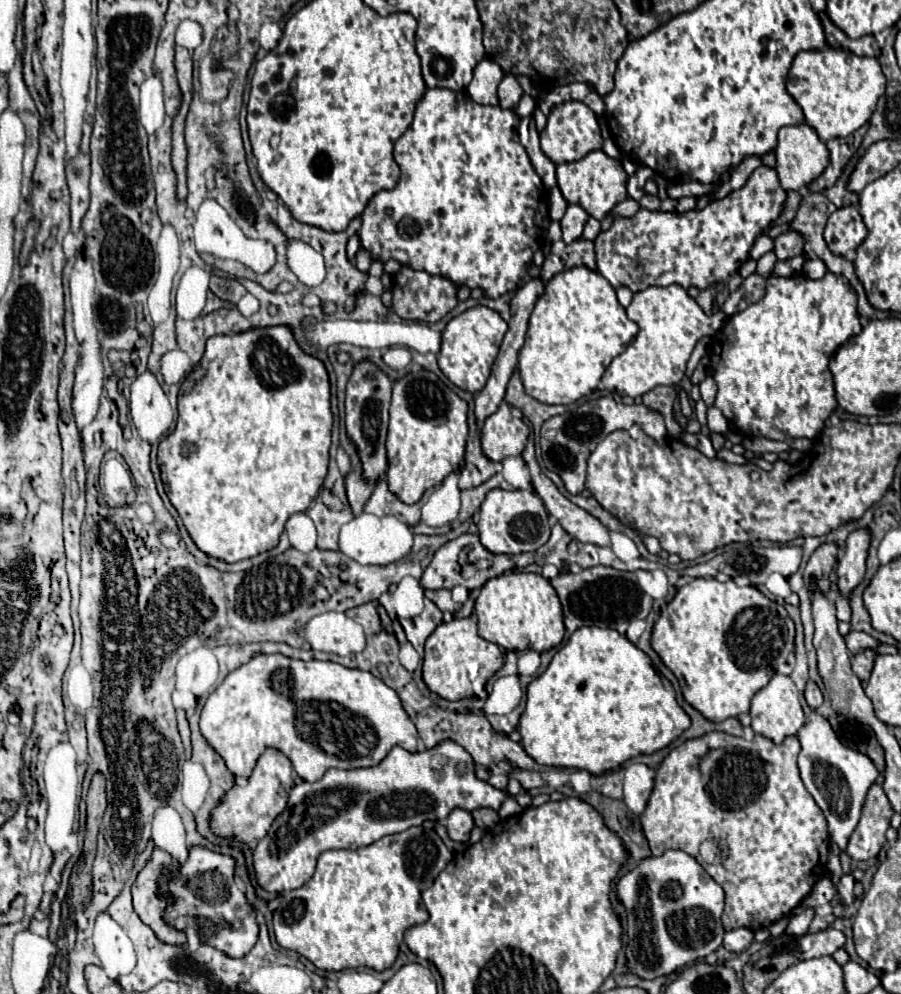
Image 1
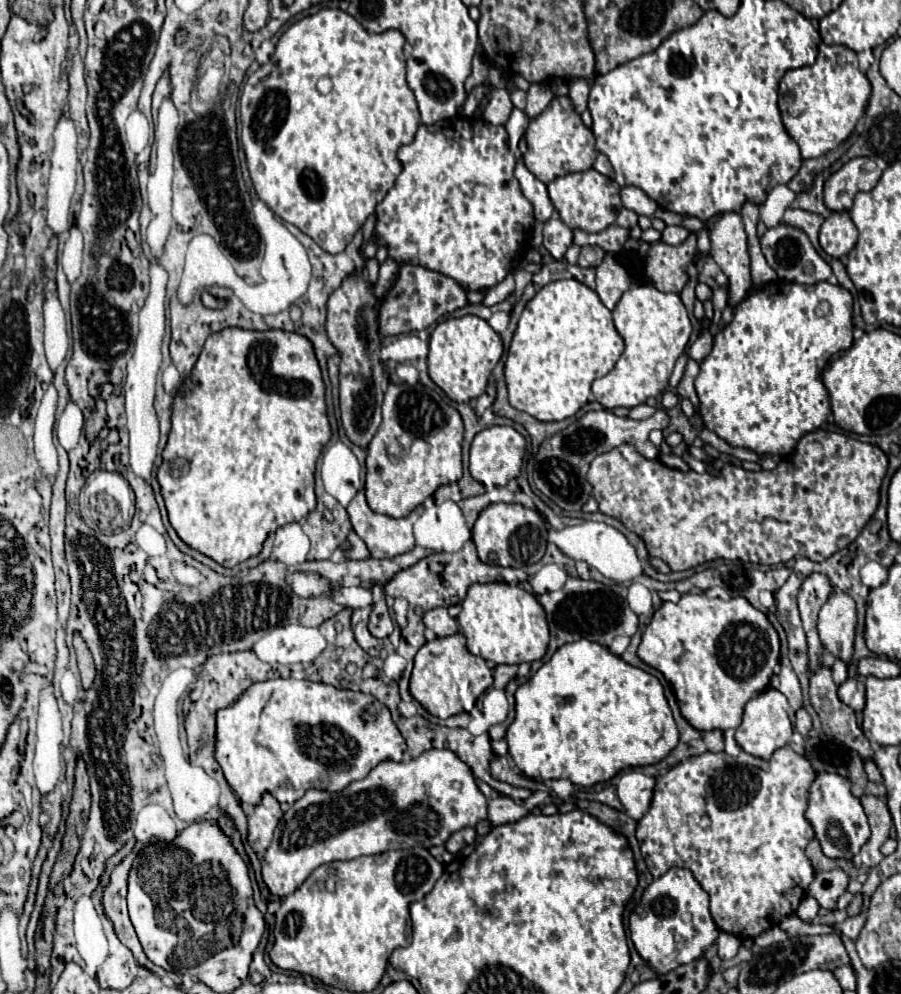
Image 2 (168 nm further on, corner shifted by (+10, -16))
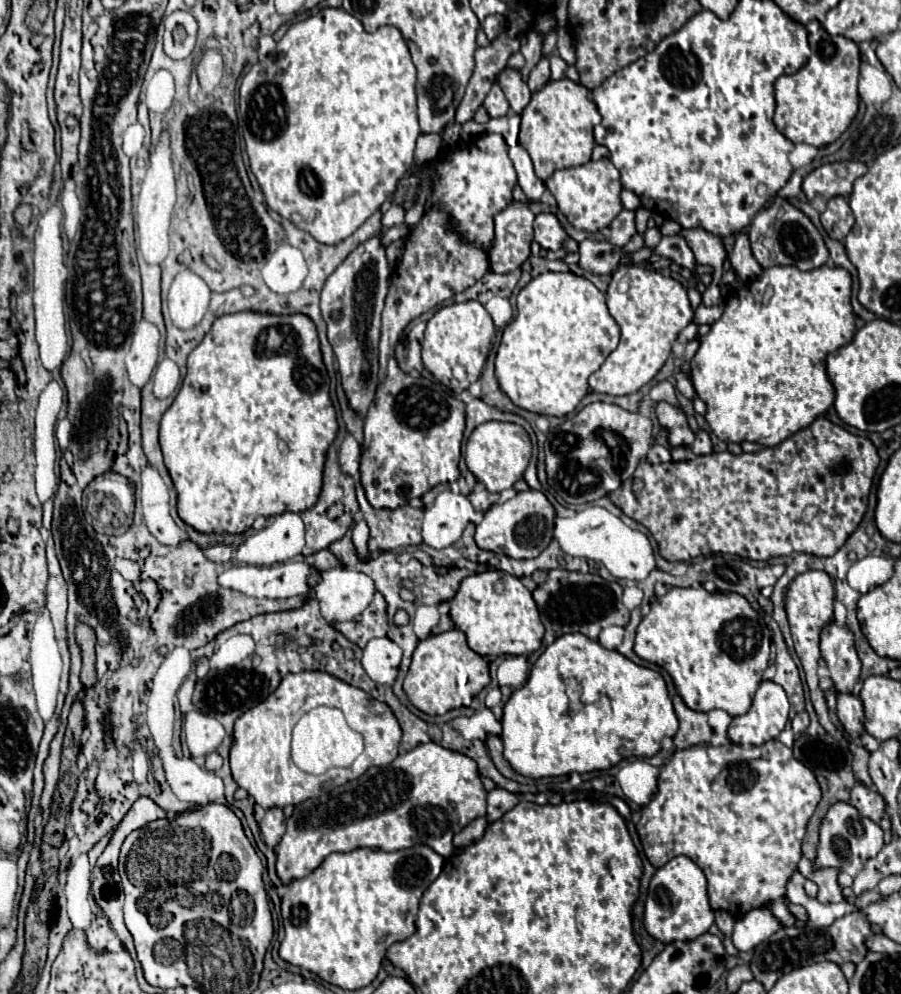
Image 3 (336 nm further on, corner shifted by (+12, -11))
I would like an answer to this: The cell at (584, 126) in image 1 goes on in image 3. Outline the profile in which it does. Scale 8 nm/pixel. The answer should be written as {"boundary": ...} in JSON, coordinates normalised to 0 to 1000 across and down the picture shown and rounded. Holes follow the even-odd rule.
{"boundary":[[[629,77],[620,81],[609,81],[600,92],[592,94],[587,106],[580,110],[578,116],[576,144],[585,150],[596,178],[605,182],[618,170],[651,164],[660,146],[658,128],[665,122],[667,116],[654,98],[654,90]]]}

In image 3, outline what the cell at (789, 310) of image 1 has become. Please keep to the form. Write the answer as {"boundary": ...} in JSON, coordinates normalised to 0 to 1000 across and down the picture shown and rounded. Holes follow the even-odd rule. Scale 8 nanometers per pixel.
{"boundary":[[[913,267],[900,273],[856,269],[847,271],[838,283],[807,297],[800,321],[778,339],[776,351],[767,361],[771,393],[785,407],[782,422],[800,444],[836,444],[847,450],[860,450],[920,411],[927,391],[918,379],[916,361],[929,349],[945,345],[949,337],[945,285],[945,275],[936,269]]]}

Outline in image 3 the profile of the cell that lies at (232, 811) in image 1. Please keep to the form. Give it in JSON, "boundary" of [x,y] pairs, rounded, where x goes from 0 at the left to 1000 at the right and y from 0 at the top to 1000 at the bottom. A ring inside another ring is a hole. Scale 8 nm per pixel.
{"boundary":[[[299,814],[294,818],[287,832],[290,832],[290,840],[292,840],[292,846],[296,848],[296,852],[305,854],[310,850],[310,844],[314,842],[314,836],[316,836],[316,828],[319,828],[319,824],[312,814]]]}

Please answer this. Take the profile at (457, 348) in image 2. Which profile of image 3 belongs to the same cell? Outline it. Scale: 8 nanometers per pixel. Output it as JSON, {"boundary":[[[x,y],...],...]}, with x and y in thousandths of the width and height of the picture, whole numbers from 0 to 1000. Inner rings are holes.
{"boundary":[[[518,303],[518,305],[501,305],[483,313],[483,317],[474,323],[472,339],[467,343],[467,359],[472,371],[494,389],[498,389],[505,395],[512,395],[514,389],[503,379],[501,369],[505,365],[512,365],[518,373],[518,381],[525,385],[532,381],[534,371],[538,367],[545,341],[549,337],[549,327],[545,317],[538,313],[538,309],[532,303]]]}

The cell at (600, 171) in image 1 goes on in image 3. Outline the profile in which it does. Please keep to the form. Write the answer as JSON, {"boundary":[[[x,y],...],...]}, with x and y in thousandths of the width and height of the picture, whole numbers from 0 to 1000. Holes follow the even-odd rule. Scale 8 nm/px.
{"boundary":[[[676,160],[654,162],[654,164],[643,166],[643,168],[632,168],[632,170],[616,172],[605,182],[605,186],[614,194],[614,198],[618,200],[620,212],[629,218],[629,222],[636,228],[647,230],[651,234],[660,234],[660,232],[667,232],[667,230],[676,228],[676,224],[691,210],[689,200],[687,200],[687,194],[691,190],[689,182],[687,182],[687,172],[683,170],[683,166]]]}

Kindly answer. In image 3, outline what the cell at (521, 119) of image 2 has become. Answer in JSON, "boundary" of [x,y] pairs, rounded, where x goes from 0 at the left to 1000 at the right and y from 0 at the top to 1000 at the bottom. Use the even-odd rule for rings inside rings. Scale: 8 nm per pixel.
{"boundary":[[[560,67],[554,77],[552,77],[552,84],[554,88],[558,90],[565,106],[567,106],[567,112],[569,114],[578,114],[587,100],[589,100],[589,92],[585,88],[585,84],[580,81],[580,77],[576,75],[576,69],[569,69],[569,67]]]}

